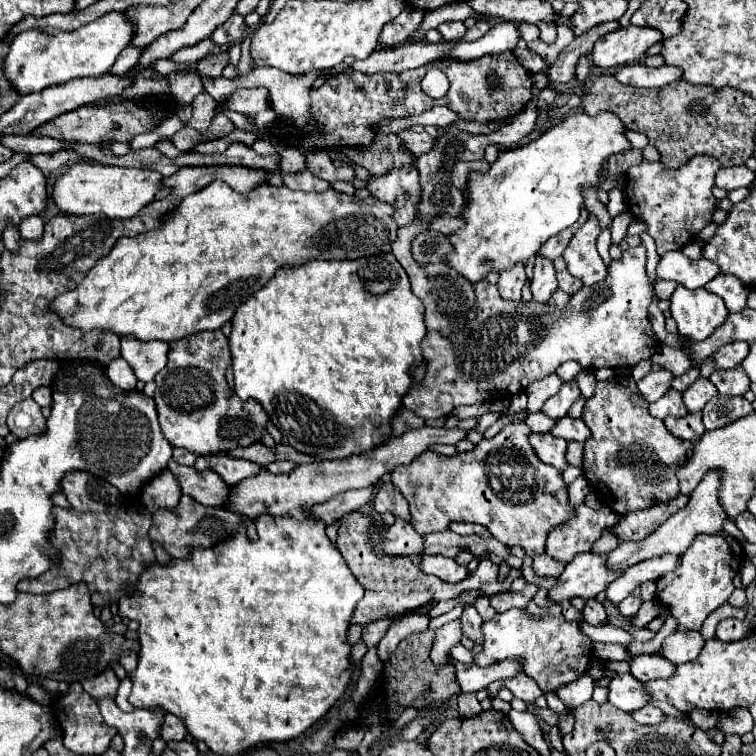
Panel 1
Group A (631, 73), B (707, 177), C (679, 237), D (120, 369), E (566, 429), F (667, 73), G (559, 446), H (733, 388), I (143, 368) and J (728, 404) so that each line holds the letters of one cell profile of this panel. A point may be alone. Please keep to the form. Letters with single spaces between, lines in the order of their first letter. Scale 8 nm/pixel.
A F
B C
D
E
G
H
I
J

